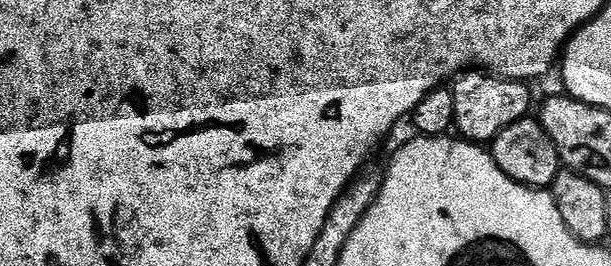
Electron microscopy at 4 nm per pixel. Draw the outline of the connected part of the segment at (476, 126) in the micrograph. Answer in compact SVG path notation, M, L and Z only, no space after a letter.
M468 70L453 80L453 114L455 115L454 131L464 140L480 146L490 145L492 140L505 130L505 126L513 126L513 122L528 119L531 108L531 92L526 83L521 80L505 80L502 76L493 76L482 70Z

